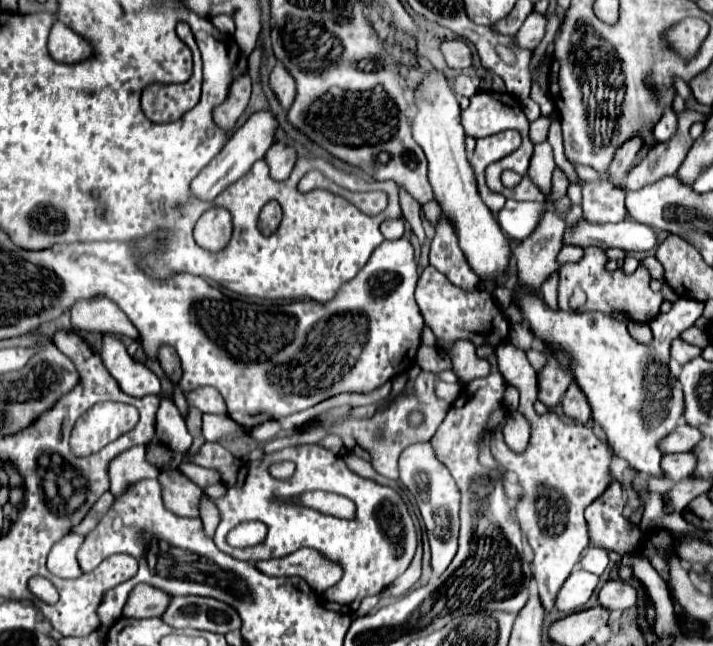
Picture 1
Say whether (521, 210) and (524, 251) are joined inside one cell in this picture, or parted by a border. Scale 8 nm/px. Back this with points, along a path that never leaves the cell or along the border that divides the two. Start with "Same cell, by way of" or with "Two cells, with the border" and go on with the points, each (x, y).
Two cells, with the border (519, 242), (523, 241), (524, 239), (527, 239), (530, 233), (535, 232), (536, 227), (539, 225), (540, 217), (543, 216), (543, 212), (547, 209)

